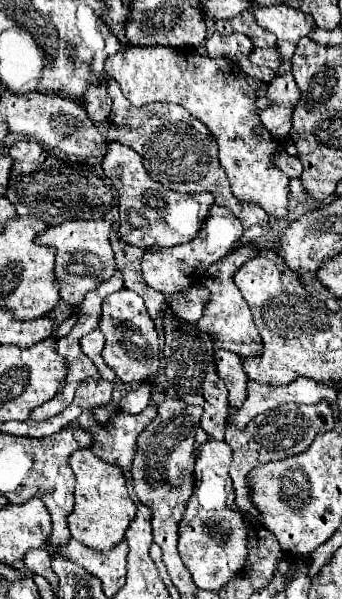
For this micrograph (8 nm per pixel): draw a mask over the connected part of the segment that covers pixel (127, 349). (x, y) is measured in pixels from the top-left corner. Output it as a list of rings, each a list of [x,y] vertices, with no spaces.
[[[121,288],[119,292],[109,294],[109,298],[105,298],[99,328],[103,330],[103,336],[105,336],[103,360],[117,374],[119,380],[127,384],[131,382],[139,384],[159,370],[157,332],[155,332],[153,320],[149,320],[143,298],[137,296],[133,290]]]

